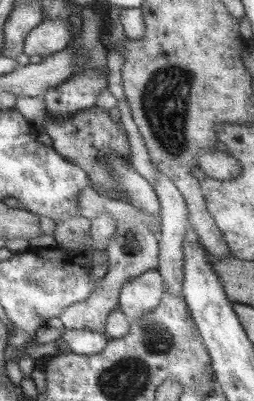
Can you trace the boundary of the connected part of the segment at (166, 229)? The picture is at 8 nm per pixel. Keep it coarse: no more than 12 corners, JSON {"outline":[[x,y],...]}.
{"outline":[[154,169],[160,208],[158,266],[163,287],[182,295],[187,208]]}

